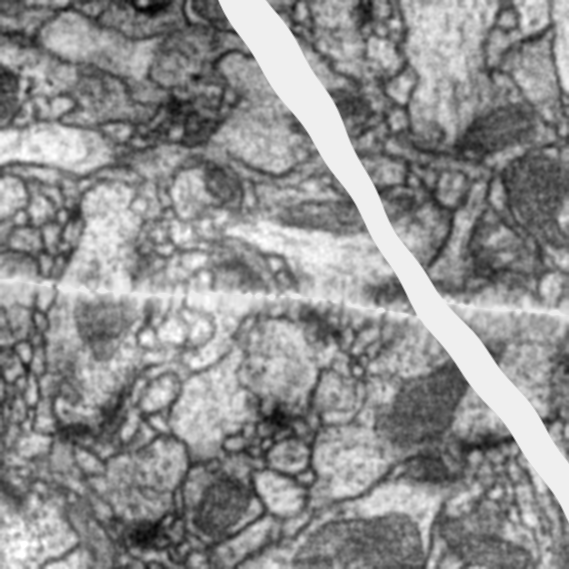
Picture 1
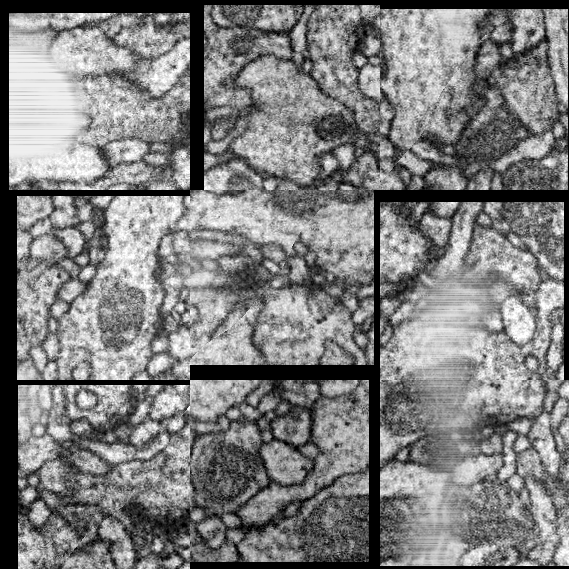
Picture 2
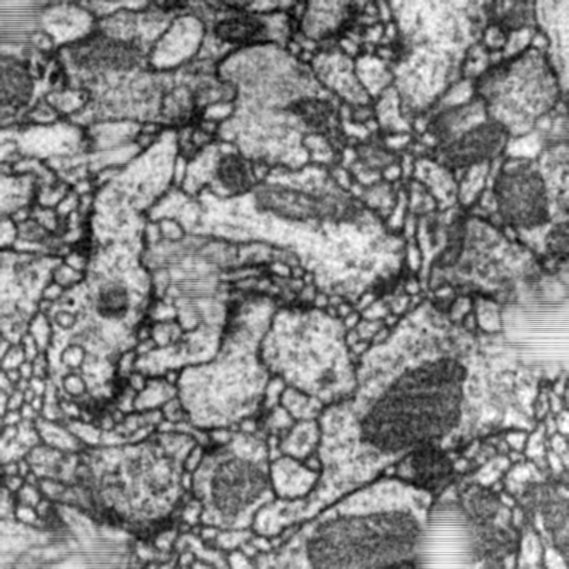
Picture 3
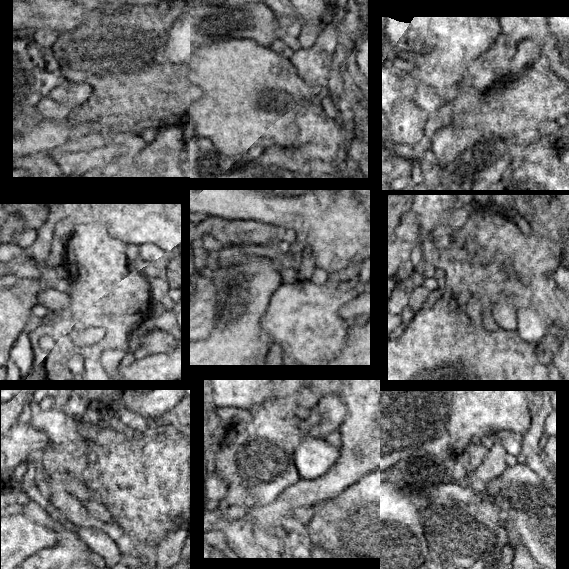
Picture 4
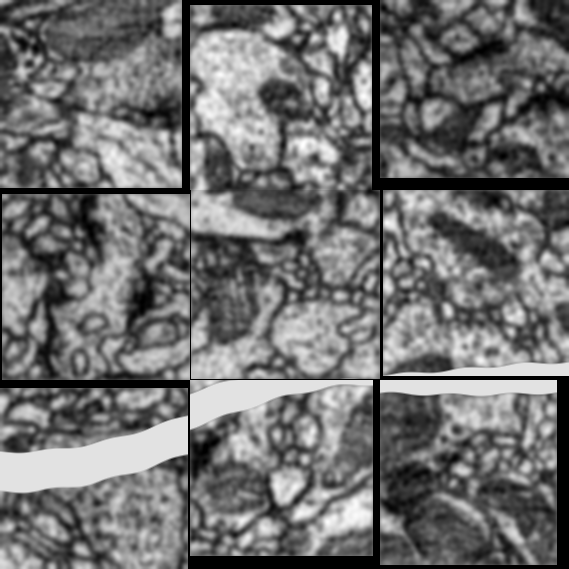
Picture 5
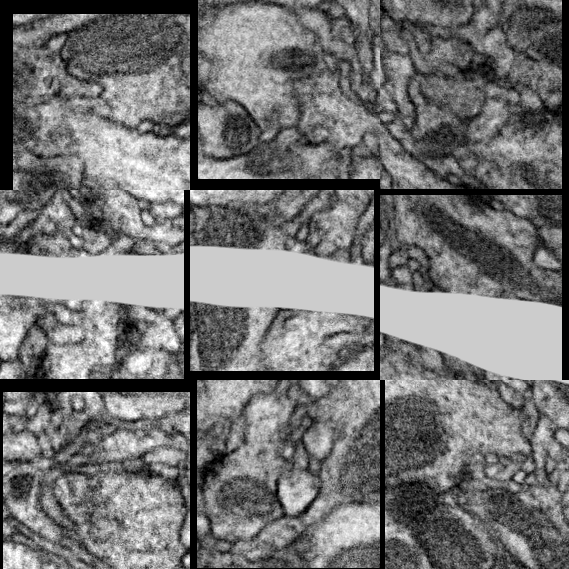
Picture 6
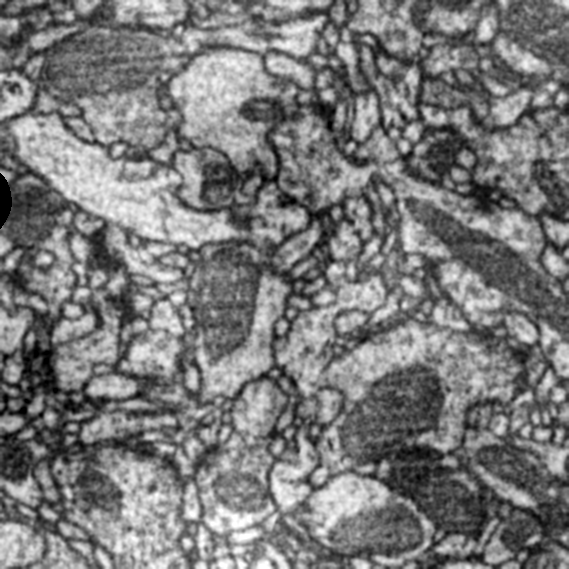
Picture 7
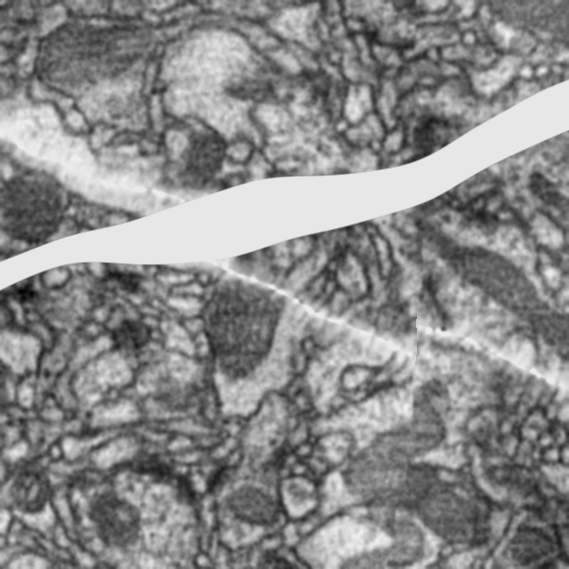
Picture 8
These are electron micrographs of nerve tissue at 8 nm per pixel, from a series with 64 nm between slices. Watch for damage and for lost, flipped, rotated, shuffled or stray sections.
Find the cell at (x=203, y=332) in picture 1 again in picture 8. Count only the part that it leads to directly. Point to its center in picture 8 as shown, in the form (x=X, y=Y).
(x=176, y=337)

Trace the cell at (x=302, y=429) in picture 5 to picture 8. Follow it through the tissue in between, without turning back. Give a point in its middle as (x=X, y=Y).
(x=333, y=447)

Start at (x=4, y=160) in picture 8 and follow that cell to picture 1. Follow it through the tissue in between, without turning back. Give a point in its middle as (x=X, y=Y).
(x=41, y=210)

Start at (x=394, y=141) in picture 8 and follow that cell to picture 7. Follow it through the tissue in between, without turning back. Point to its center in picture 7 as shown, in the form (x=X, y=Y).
(x=413, y=133)

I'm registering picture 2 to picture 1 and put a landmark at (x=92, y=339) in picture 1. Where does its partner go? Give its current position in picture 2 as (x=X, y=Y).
(x=107, y=345)

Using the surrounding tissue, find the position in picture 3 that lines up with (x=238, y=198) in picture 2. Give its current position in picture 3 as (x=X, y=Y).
(x=251, y=203)

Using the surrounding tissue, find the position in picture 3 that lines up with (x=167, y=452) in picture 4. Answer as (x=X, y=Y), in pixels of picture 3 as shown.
(x=158, y=451)

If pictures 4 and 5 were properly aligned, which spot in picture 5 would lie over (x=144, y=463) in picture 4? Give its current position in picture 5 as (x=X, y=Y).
(x=135, y=492)

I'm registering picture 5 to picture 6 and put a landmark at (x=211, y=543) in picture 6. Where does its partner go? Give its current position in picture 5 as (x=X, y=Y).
(x=203, y=532)

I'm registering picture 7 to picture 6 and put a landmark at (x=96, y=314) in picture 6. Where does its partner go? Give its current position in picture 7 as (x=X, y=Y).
(x=101, y=307)

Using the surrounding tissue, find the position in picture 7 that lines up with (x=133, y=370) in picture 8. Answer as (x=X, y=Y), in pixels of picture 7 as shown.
(x=117, y=348)

